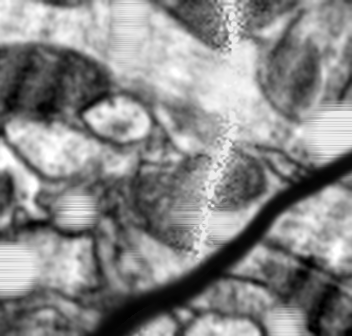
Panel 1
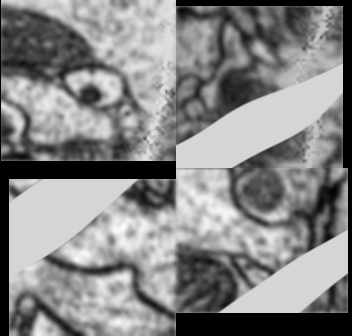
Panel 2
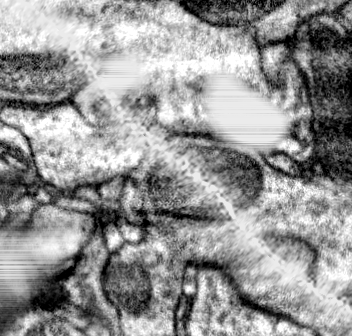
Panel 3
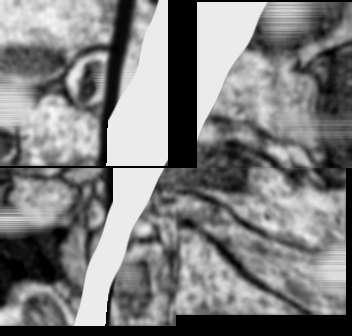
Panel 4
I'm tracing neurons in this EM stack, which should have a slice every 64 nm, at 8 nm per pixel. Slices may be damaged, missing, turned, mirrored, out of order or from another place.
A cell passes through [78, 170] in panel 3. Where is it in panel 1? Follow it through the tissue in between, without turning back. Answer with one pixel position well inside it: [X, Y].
[50, 146]

